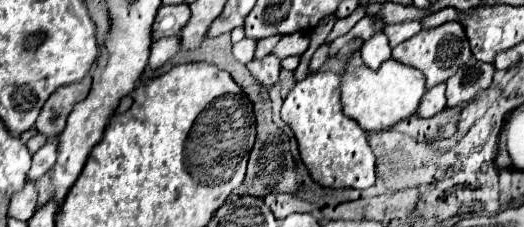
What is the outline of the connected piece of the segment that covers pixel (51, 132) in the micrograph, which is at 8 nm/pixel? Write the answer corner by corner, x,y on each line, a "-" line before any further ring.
89,74
77,84
61,86
57,92
51,94
47,104
43,106
39,120
35,122
35,130
47,138
59,136
59,132
63,132
63,126
67,124
67,116
71,114
75,104
79,104
87,98
89,90
91,90

